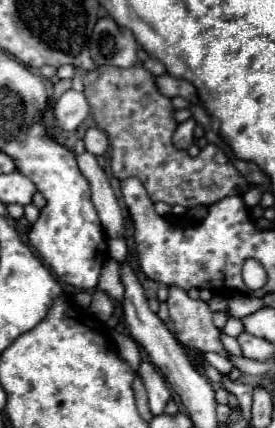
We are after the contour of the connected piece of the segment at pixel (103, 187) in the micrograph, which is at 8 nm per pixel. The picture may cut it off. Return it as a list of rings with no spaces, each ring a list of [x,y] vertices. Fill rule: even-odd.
[[[83,152],[77,156],[79,168],[83,176],[91,184],[91,202],[97,208],[99,220],[107,232],[109,238],[123,238],[125,236],[125,224],[123,224],[123,212],[117,204],[117,198],[109,186],[109,180],[105,172],[99,168],[97,158],[89,152]]]

